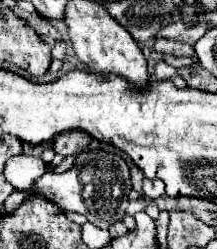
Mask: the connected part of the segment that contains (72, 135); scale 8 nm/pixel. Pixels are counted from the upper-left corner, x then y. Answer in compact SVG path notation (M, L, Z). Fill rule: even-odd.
M64 132L62 136L54 138L54 152L60 156L76 156L78 152L82 152L84 148L88 148L88 144L92 142L92 138L84 132Z

